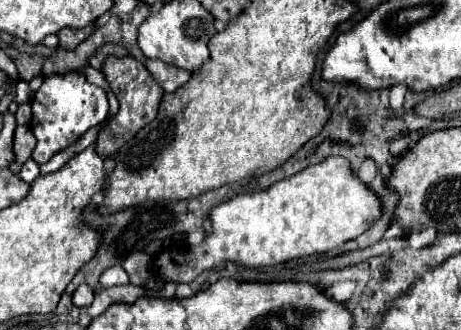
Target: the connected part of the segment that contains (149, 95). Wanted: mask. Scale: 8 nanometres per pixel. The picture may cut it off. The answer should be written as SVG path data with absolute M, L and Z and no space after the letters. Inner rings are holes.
M108 55L104 59L102 73L104 73L104 79L110 83L110 89L114 91L114 95L116 95L116 99L120 103L118 117L114 115L114 119L110 119L104 125L104 129L100 129L98 139L96 139L96 151L102 153L104 159L110 159L118 151L118 147L122 147L142 127L146 127L148 123L154 121L164 91L158 89L158 83L150 77L150 73L144 69L144 65L140 61L136 61L132 55L126 55L126 57Z

